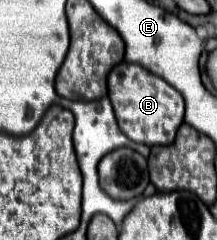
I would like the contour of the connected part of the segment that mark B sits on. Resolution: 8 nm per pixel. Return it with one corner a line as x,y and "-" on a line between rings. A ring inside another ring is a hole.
122,61
108,75
108,97
114,107
118,127
128,139
148,147
170,145
174,141
176,131
184,119
184,99
164,79
136,63

